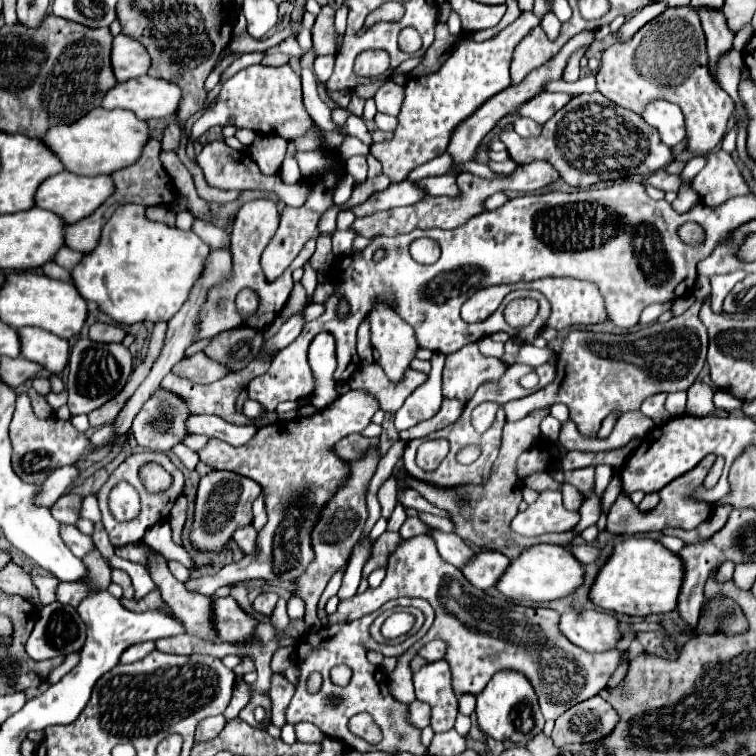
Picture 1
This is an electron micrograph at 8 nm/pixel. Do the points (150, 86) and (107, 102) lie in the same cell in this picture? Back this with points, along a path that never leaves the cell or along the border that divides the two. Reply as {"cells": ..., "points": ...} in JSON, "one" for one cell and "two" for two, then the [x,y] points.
{"cells":"one","points":[[128,96]]}

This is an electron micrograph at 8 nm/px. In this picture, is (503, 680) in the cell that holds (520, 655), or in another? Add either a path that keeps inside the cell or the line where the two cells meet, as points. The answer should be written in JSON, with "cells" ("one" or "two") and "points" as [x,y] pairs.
{"cells":"two","points":[[477,696],[484,690],[484,687],[486,687],[490,679],[498,671],[512,668],[517,669],[528,677],[530,683],[534,686],[538,700]]}

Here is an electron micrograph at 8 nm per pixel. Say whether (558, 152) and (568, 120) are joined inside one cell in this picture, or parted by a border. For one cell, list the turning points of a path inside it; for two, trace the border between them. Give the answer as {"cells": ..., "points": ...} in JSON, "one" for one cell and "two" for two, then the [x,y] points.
{"cells":"one","points":[[561,136]]}

